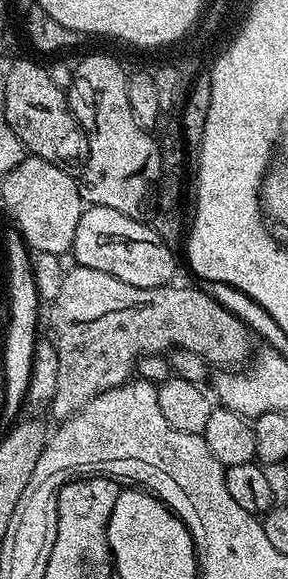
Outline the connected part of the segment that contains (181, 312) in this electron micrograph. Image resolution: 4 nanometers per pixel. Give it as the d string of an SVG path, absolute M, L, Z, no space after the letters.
M82 265L70 268L66 272L63 287L59 287L59 295L55 295L55 299L48 306L47 333L52 338L59 363L58 387L51 402L57 419L72 417L88 401L103 395L103 391L111 391L125 384L134 376L137 360L149 353L165 355L174 349L186 349L201 356L210 366L222 365L225 371L232 370L229 369L232 365L244 366L254 356L254 334L231 311L206 293L204 288L173 288L169 285L131 287L131 283L115 279L115 275L107 275L103 271L95 271Z

